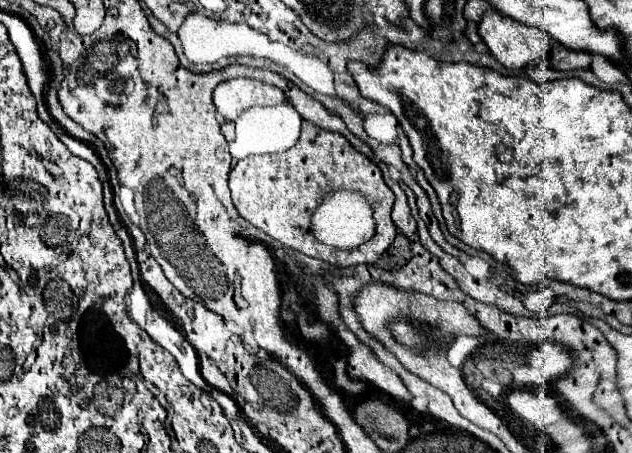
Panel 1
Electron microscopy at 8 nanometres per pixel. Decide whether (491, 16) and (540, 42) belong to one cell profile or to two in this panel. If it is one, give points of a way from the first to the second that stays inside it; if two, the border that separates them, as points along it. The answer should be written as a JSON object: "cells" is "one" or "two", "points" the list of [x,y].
{"cells":"one","points":[[530,37]]}

